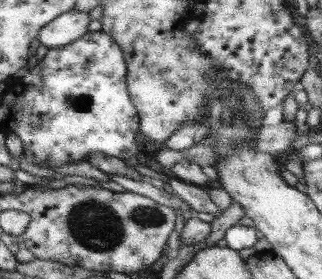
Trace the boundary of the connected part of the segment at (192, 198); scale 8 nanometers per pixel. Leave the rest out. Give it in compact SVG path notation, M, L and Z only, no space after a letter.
M170 174L168 183L169 188L171 188L177 196L181 197L181 199L185 199L189 208L193 208L197 212L212 213L214 215L220 215L223 212L223 210L211 200L209 187L187 183L181 179L173 178Z

